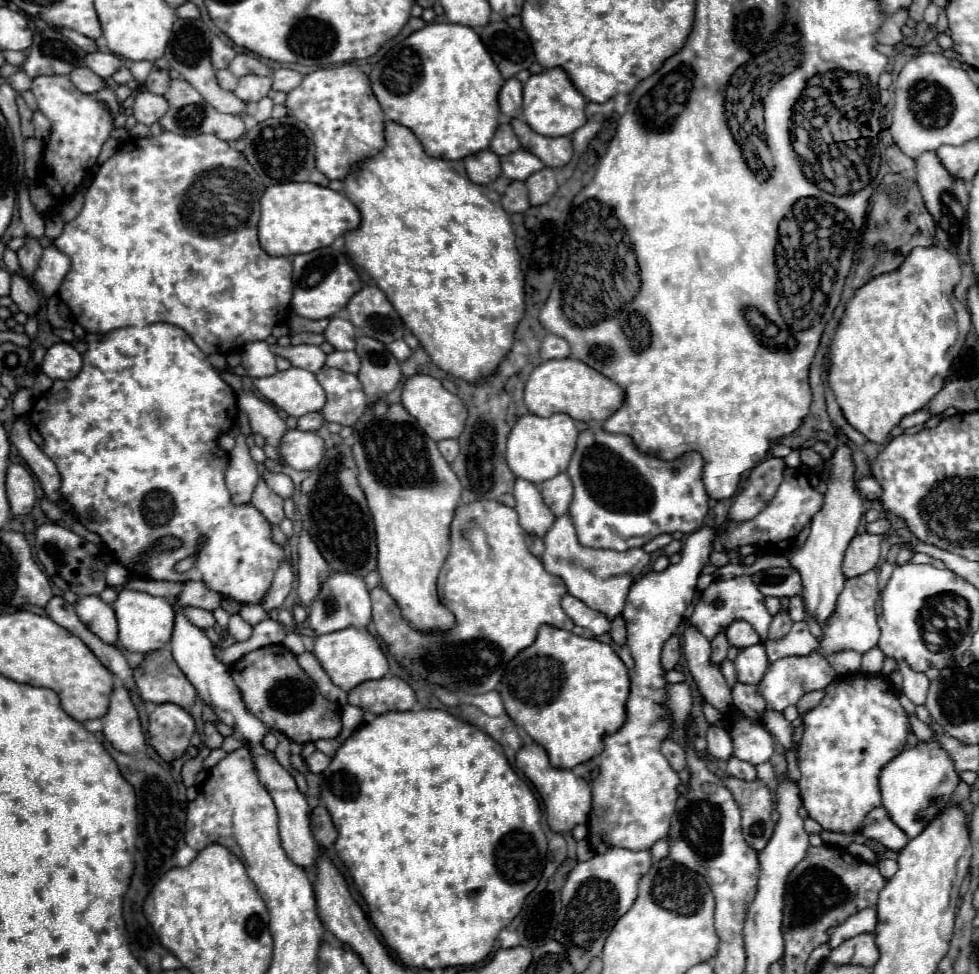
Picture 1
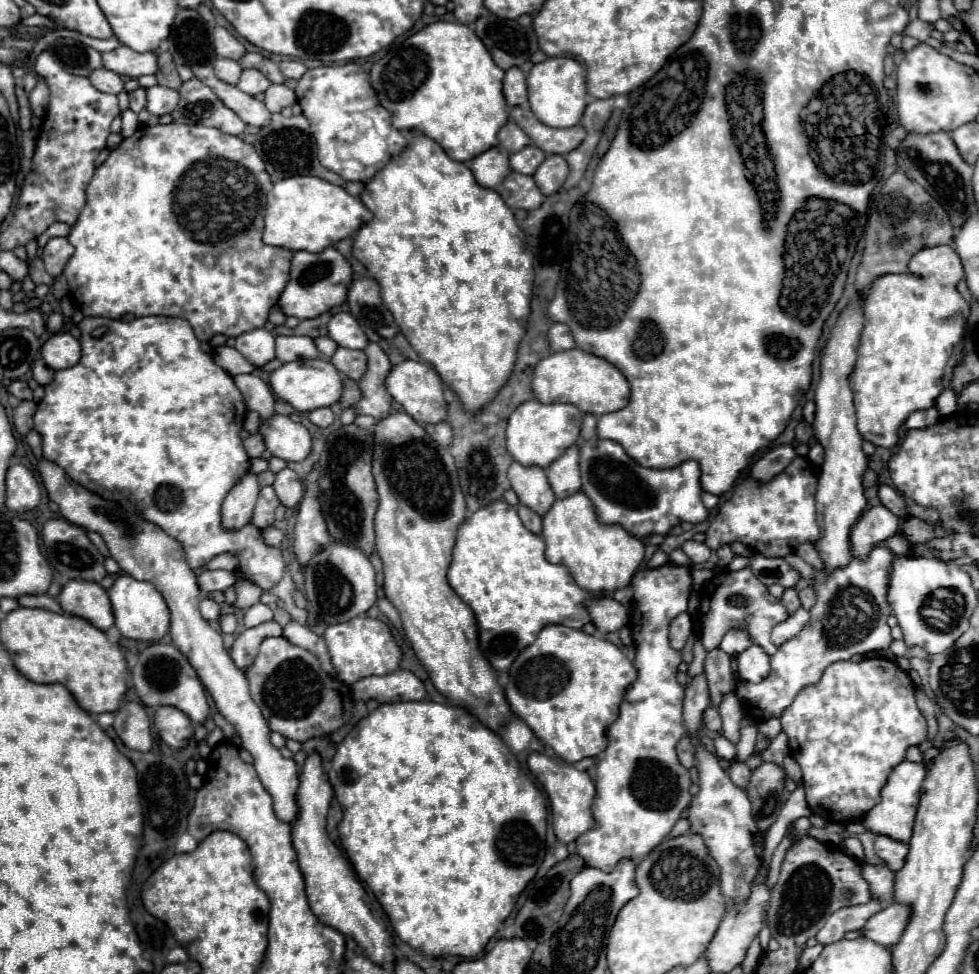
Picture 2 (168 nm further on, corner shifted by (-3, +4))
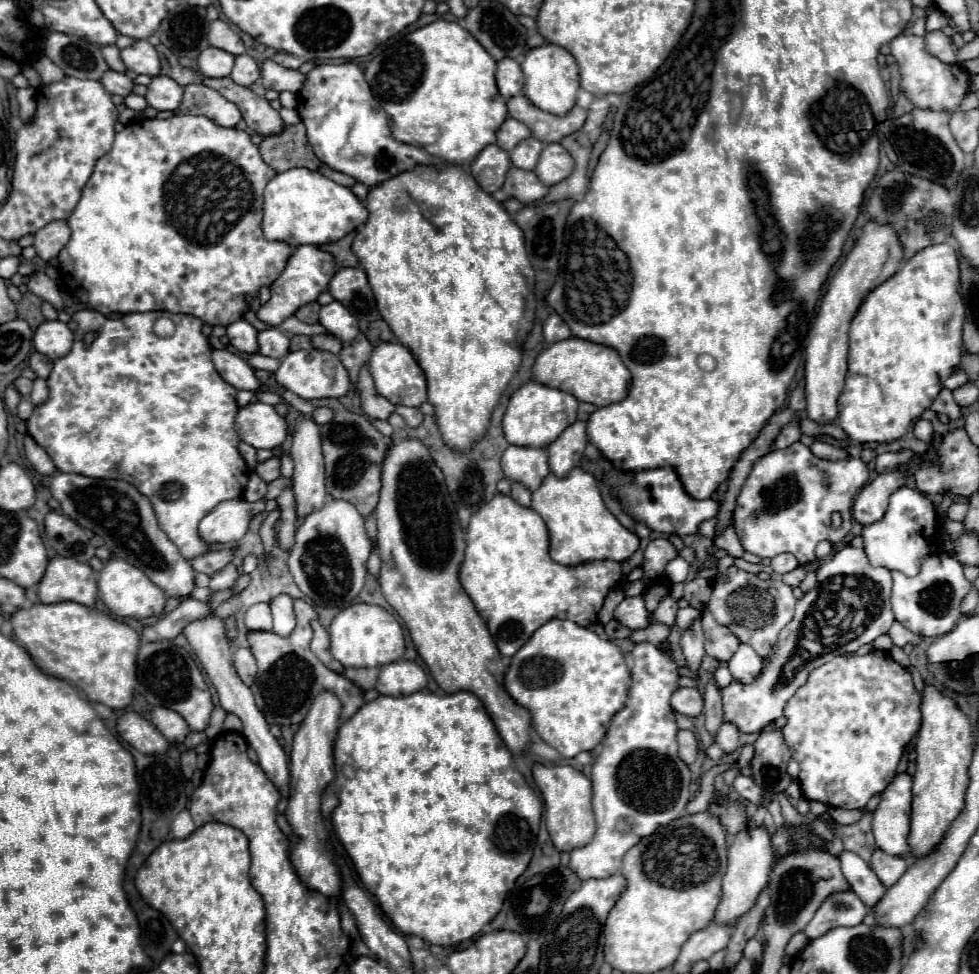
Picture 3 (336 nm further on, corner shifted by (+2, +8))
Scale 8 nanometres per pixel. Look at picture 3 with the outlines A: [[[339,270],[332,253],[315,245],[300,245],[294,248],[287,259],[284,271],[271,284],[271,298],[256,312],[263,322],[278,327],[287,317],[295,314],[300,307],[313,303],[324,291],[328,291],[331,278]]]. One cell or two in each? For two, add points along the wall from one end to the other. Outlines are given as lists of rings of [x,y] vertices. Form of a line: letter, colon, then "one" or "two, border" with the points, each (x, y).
A: one

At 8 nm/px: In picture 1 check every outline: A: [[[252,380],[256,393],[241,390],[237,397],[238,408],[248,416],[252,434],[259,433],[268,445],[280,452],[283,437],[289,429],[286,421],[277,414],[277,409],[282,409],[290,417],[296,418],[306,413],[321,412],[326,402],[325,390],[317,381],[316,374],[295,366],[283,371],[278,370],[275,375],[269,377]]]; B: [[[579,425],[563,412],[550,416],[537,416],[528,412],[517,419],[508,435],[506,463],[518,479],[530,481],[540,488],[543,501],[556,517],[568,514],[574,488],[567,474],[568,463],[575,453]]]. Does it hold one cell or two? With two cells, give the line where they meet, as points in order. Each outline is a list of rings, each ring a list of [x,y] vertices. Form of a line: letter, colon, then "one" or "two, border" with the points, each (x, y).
A: two, border (256, 394), (267, 399), (277, 408)
B: two, border (566, 472), (559, 472), (555, 476), (543, 481), (539, 486)

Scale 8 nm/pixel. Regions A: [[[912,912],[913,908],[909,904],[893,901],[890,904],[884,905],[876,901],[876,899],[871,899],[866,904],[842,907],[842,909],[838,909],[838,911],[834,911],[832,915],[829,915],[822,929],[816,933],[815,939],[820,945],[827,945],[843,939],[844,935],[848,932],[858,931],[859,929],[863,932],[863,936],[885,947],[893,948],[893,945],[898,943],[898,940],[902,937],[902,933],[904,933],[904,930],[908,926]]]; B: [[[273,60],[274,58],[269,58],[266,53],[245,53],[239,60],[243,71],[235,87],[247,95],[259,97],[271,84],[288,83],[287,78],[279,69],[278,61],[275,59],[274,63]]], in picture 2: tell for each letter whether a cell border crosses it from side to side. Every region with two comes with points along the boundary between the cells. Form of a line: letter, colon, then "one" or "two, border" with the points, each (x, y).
A: two, border (884, 905), (872, 916), (861, 929)
B: two, border (243, 68), (257, 68), (271, 83)

